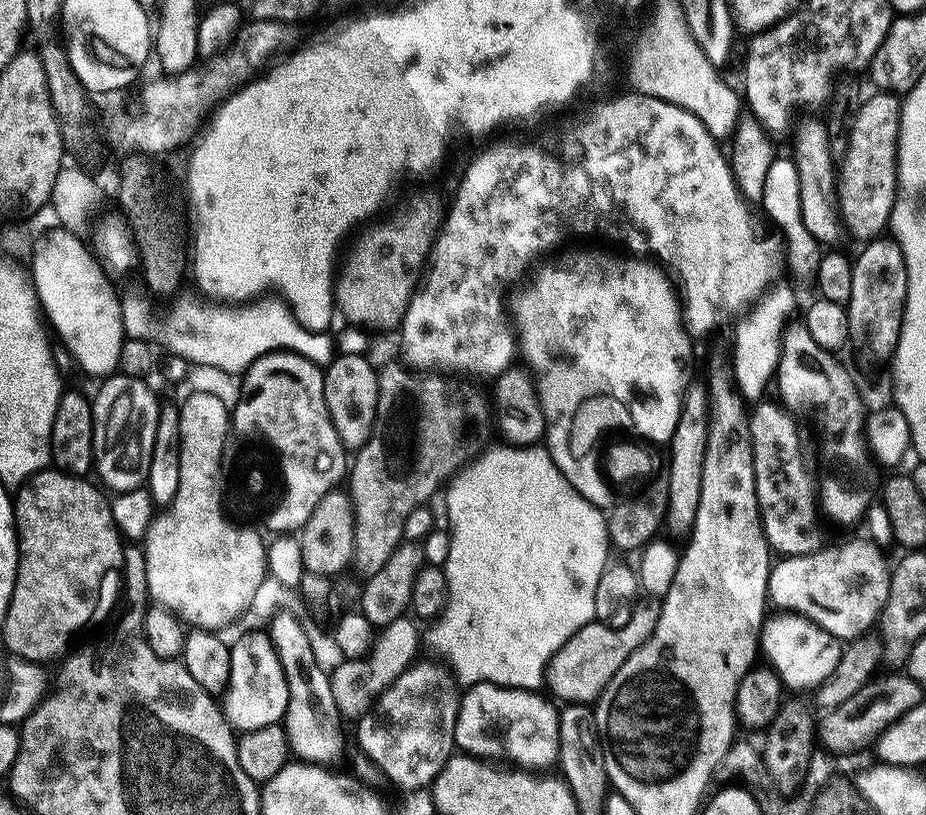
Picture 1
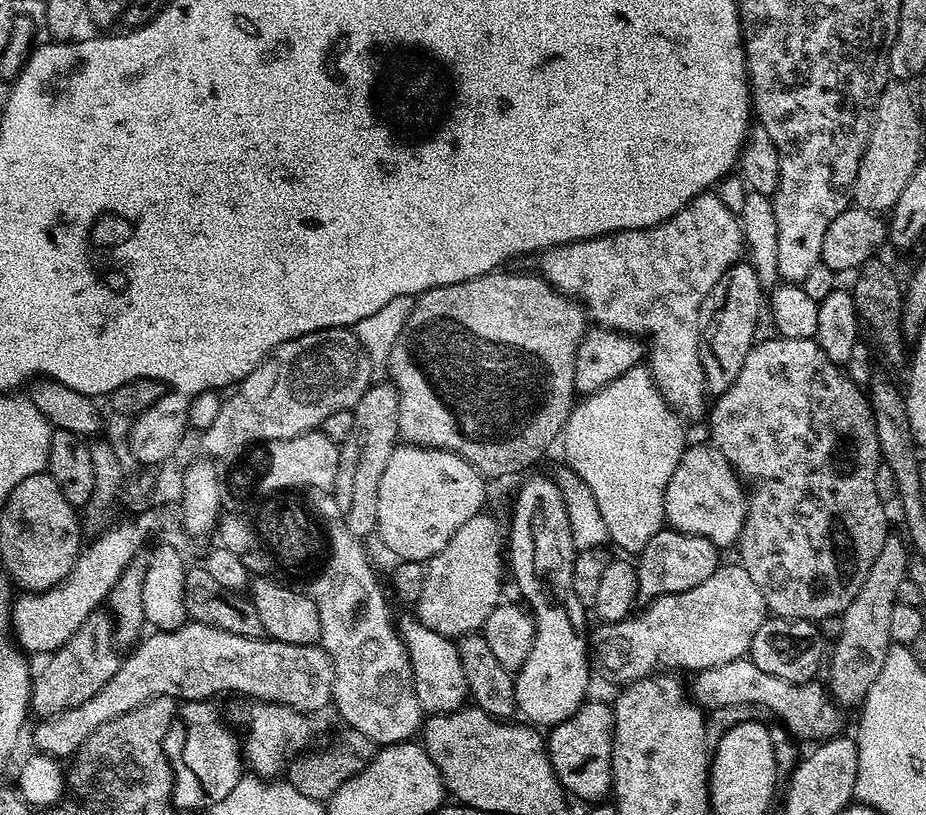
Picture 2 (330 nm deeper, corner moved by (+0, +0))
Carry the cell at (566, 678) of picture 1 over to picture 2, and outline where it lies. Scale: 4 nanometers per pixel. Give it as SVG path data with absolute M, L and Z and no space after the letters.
M671 526L661 528L658 534L654 534L654 538L650 538L650 542L646 542L635 561L639 599L651 602L658 596L678 594L682 590L699 586L721 567L720 556L721 549L714 542L710 542L710 538L679 532Z

